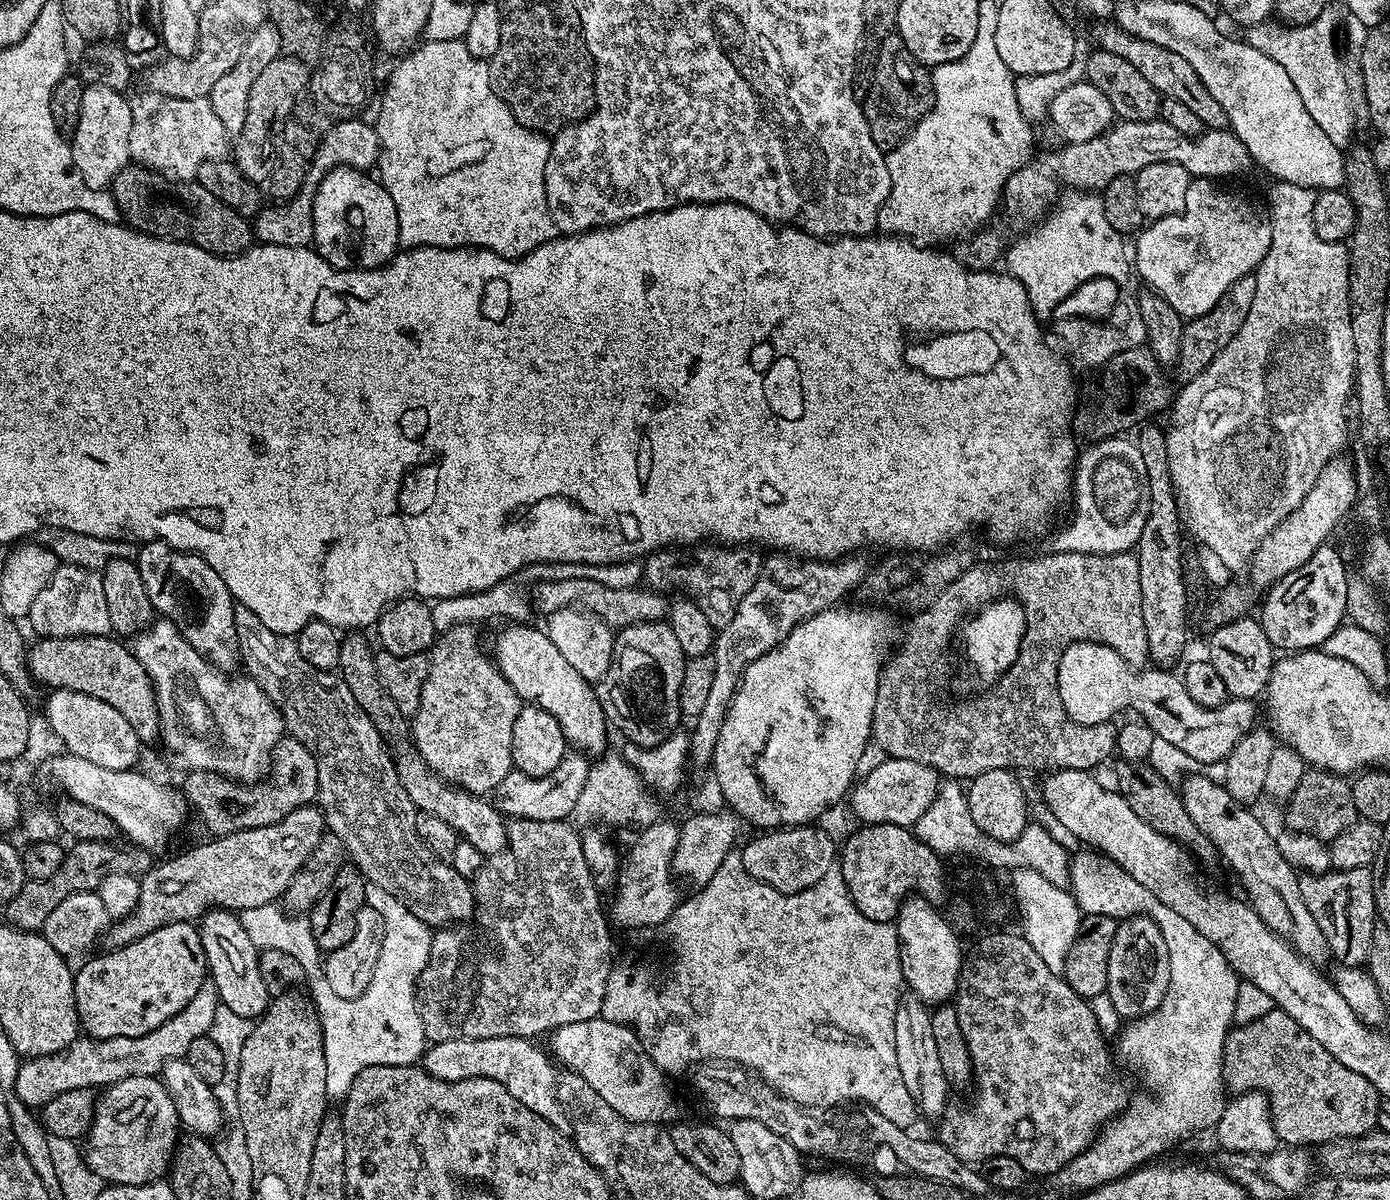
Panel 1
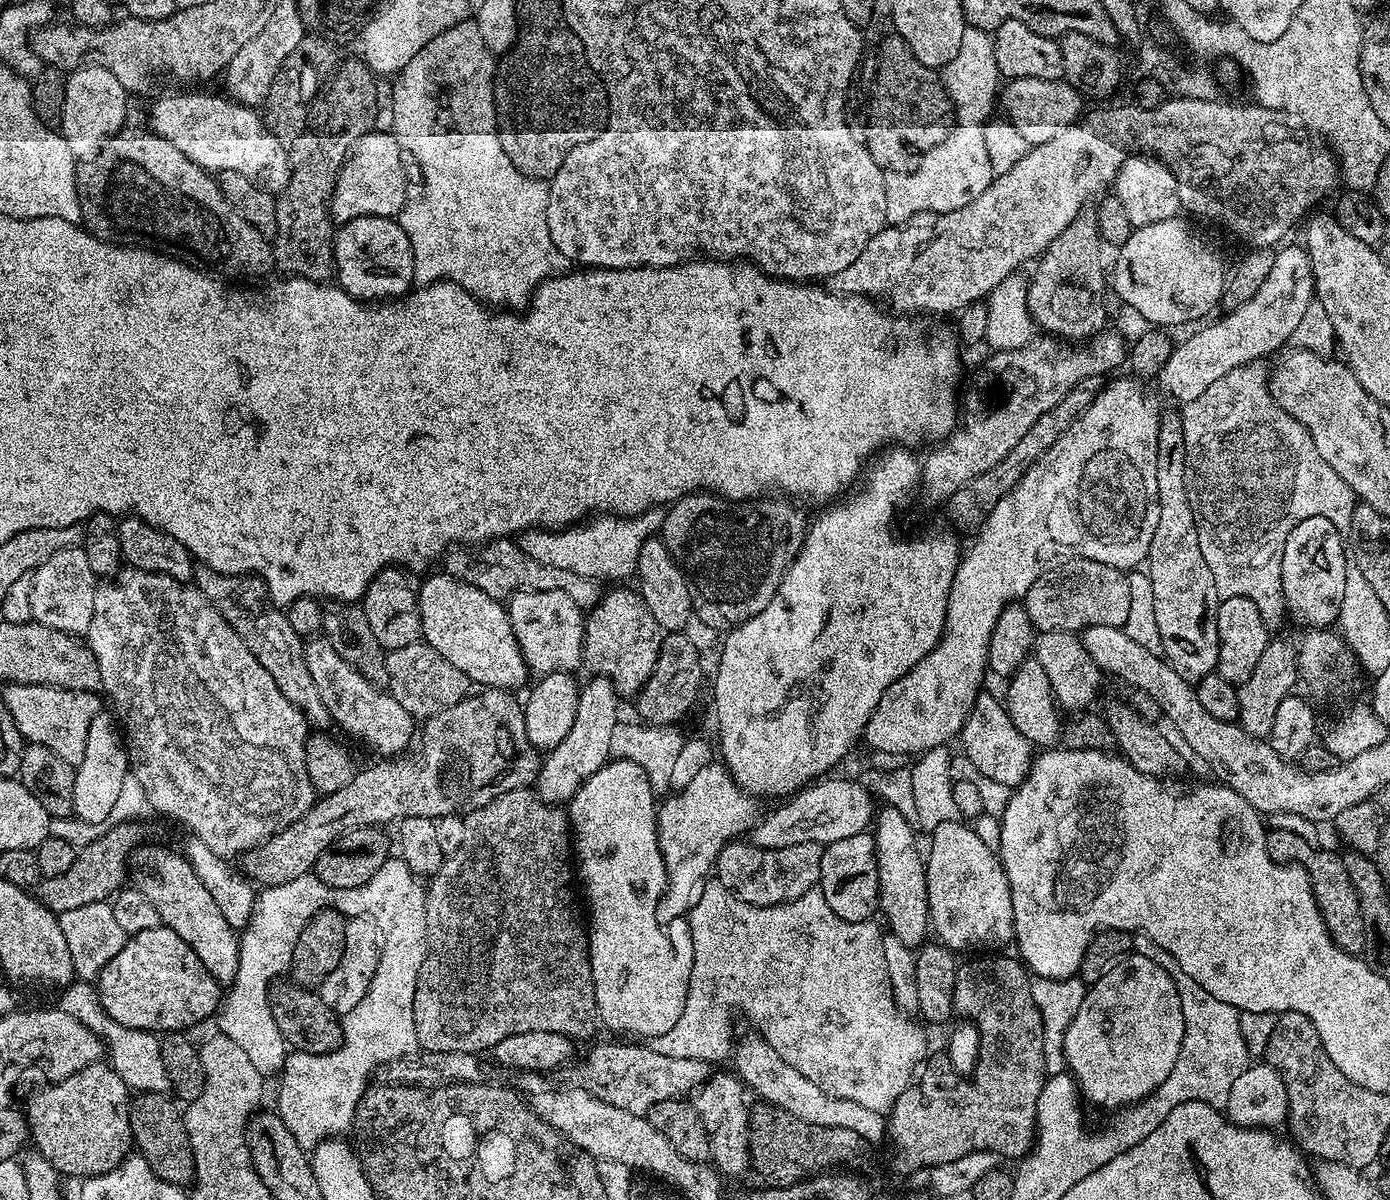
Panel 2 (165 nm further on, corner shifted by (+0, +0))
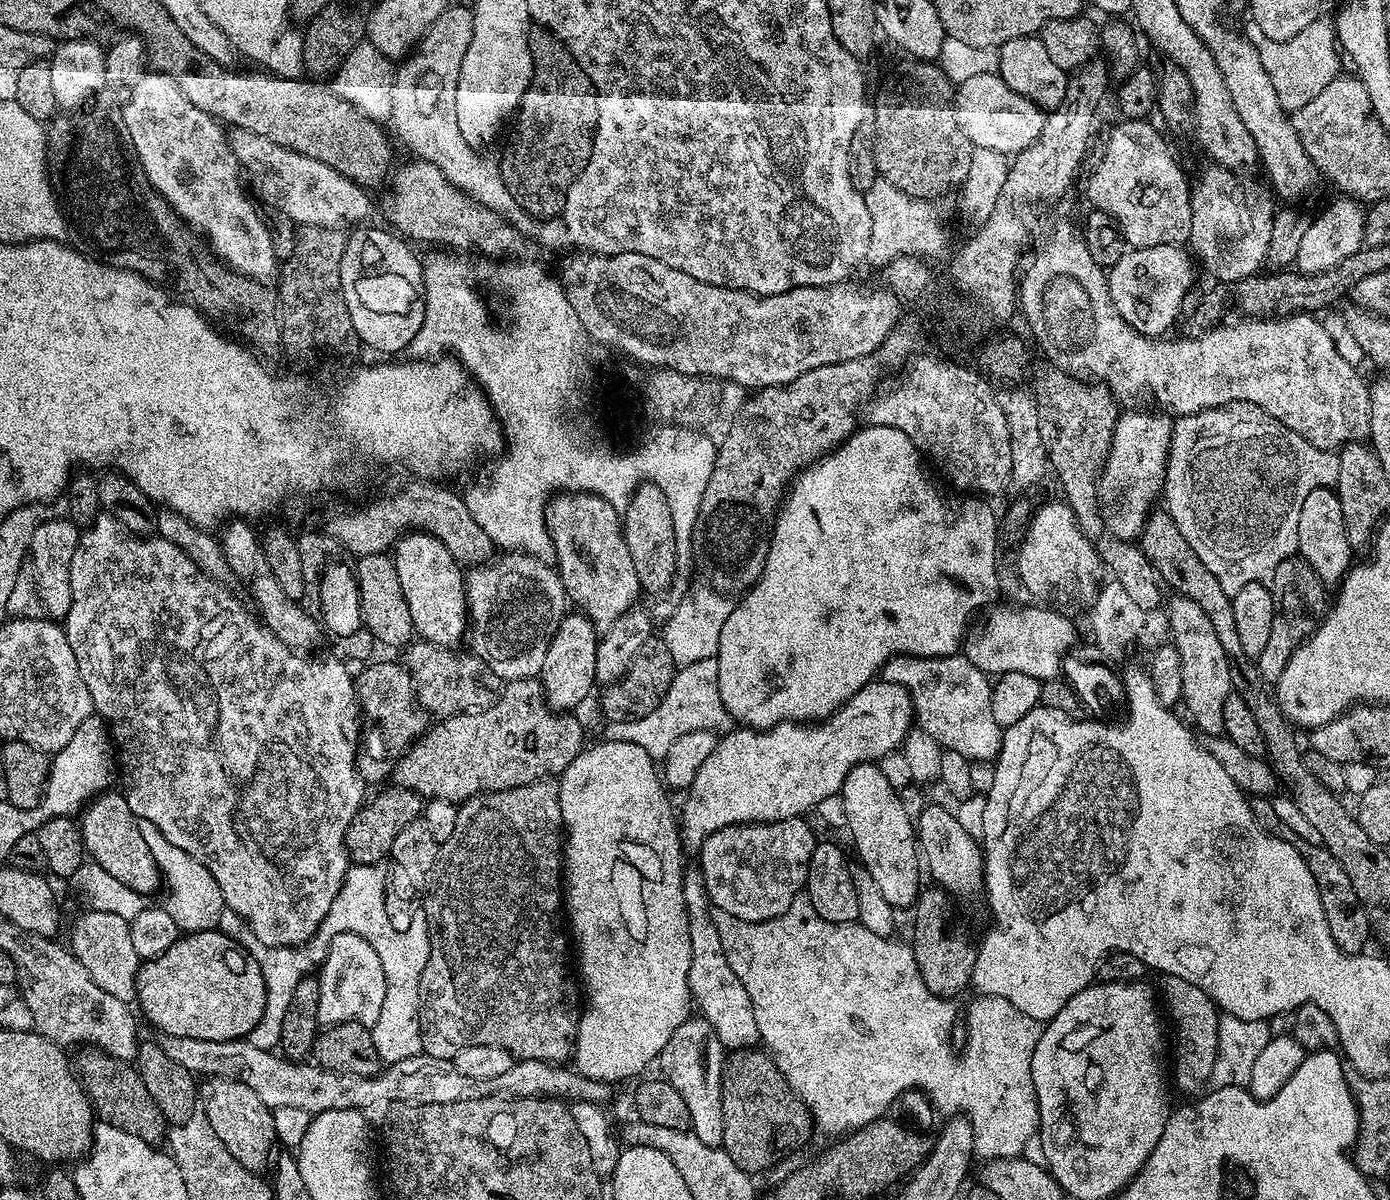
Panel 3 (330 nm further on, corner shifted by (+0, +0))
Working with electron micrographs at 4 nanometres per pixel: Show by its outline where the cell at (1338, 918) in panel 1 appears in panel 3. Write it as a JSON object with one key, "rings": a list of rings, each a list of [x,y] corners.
{"rings":[[[1253,796],[1250,803],[1257,822],[1274,838],[1282,838],[1286,842],[1290,842],[1290,846],[1294,846],[1294,850],[1298,850],[1298,854],[1302,854],[1306,866],[1310,866],[1310,874],[1314,874],[1314,882],[1318,886],[1318,894],[1322,898],[1322,910],[1326,914],[1326,922],[1330,926],[1330,934],[1336,945],[1344,952],[1363,953],[1367,949],[1364,947],[1367,946],[1368,940],[1370,941],[1368,915],[1358,894],[1354,894],[1354,886],[1350,886],[1350,874],[1346,874],[1346,870],[1342,870],[1342,862],[1338,862],[1338,858],[1334,858],[1334,854],[1330,854],[1330,850],[1326,850],[1323,844],[1306,842],[1306,838],[1298,838],[1298,834],[1294,834],[1294,830],[1290,830],[1290,826],[1282,826],[1282,822],[1278,822],[1278,814],[1274,814],[1269,797]]]}

